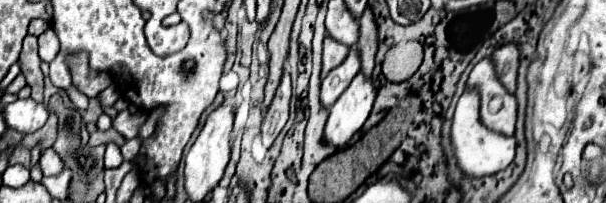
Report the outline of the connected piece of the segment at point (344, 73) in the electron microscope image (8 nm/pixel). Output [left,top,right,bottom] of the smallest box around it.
[321,45,359,109]

